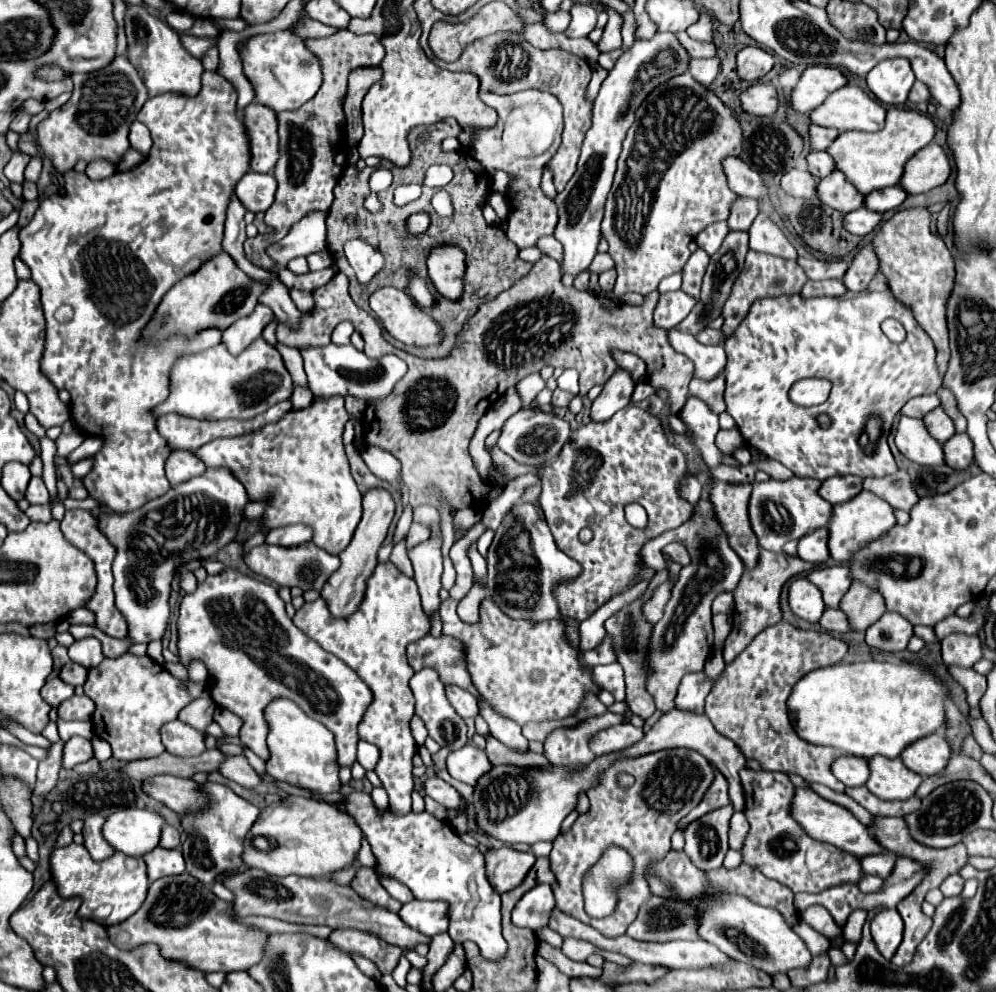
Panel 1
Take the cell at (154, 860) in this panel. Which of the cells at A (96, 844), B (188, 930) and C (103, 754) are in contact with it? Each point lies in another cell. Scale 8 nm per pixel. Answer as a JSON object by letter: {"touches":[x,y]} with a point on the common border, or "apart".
{"A":"apart","B":{"touches":[167,876]},"C":"apart"}

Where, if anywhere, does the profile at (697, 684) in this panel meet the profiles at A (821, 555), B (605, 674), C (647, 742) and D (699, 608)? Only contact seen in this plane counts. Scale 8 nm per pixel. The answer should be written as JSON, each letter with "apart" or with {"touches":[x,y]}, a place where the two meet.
{"A":"apart","B":"apart","C":{"touches":[689,710]},"D":{"touches":[679,684]}}

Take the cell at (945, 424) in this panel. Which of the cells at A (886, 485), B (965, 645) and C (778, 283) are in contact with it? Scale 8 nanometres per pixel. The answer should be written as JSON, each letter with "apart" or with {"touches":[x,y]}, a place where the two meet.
{"A":"apart","B":"apart","C":"apart"}

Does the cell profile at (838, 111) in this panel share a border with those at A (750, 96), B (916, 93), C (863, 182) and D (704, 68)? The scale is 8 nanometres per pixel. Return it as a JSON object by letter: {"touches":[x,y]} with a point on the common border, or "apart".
{"A":"apart","B":"apart","C":{"touches":[865,131]},"D":"apart"}

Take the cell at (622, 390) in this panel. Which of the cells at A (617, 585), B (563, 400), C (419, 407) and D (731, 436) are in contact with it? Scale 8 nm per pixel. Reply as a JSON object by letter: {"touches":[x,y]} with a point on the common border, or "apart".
{"A":{"touches":[612,415]},"B":"apart","C":{"touches":[610,376]},"D":"apart"}

